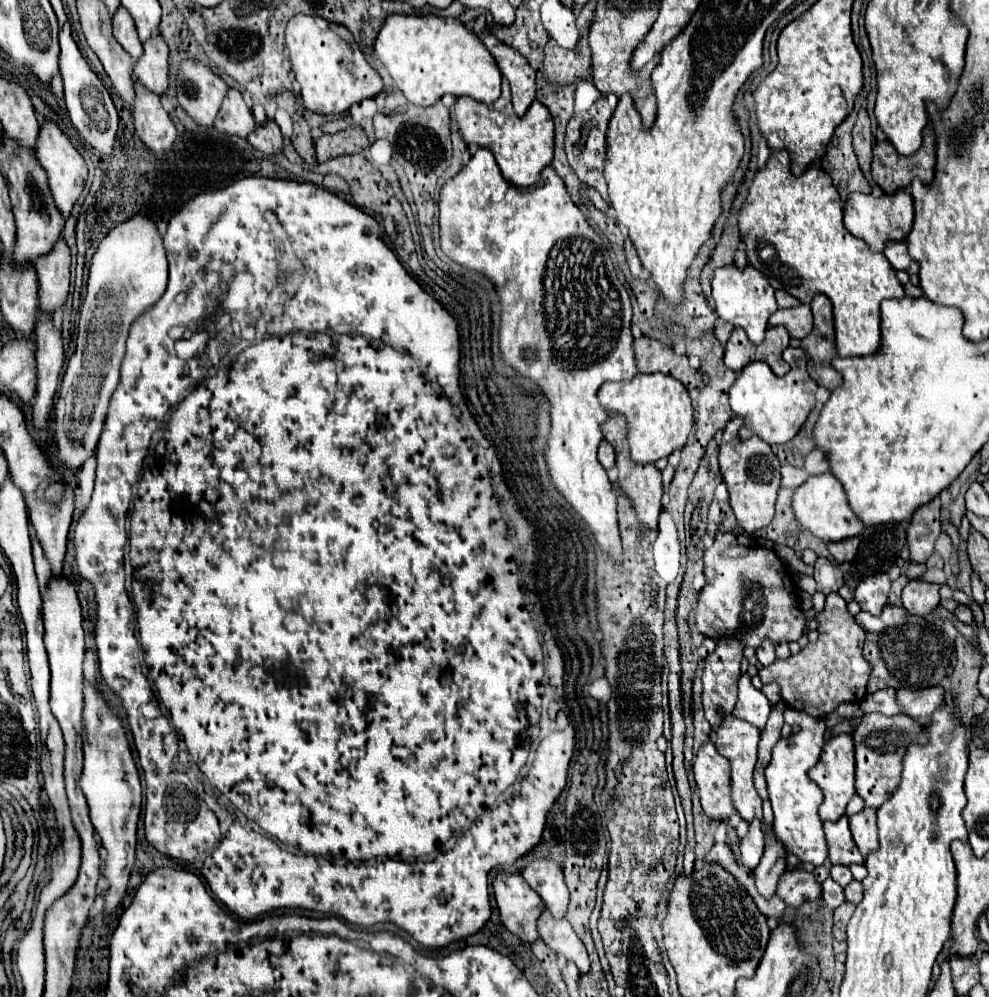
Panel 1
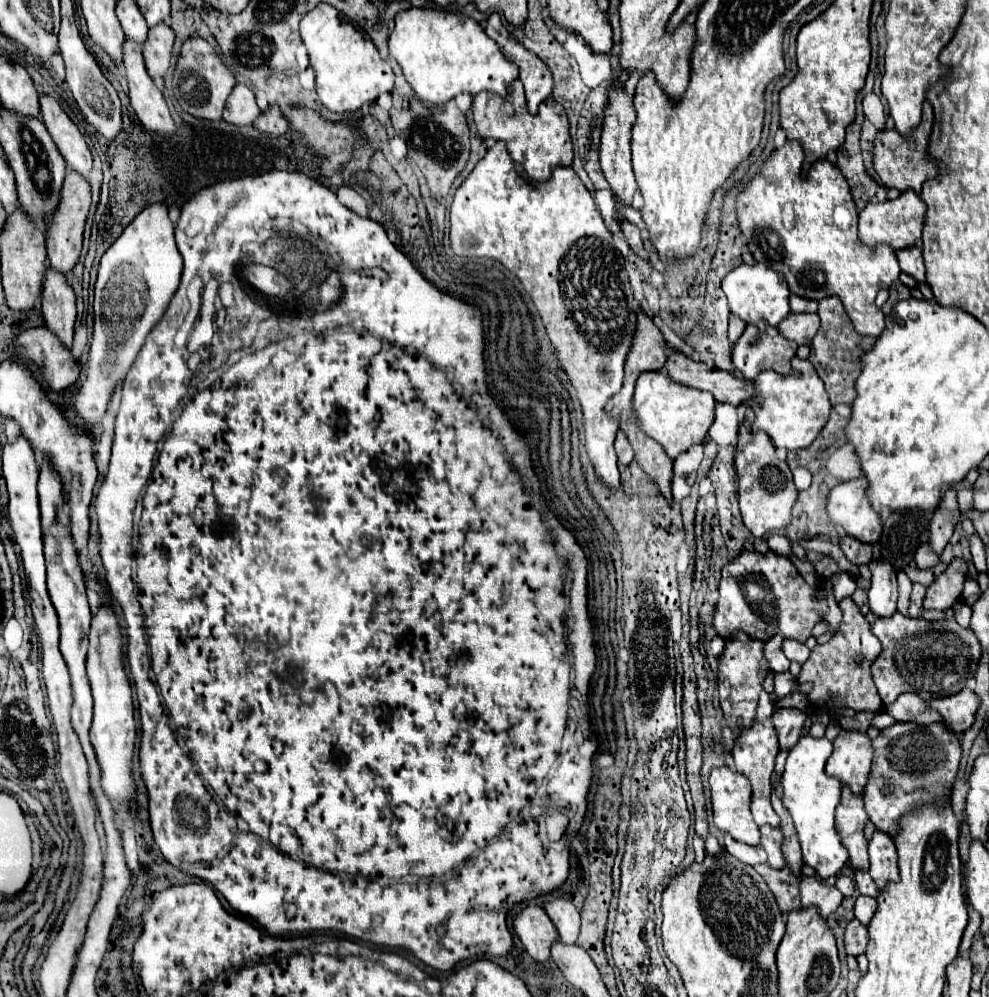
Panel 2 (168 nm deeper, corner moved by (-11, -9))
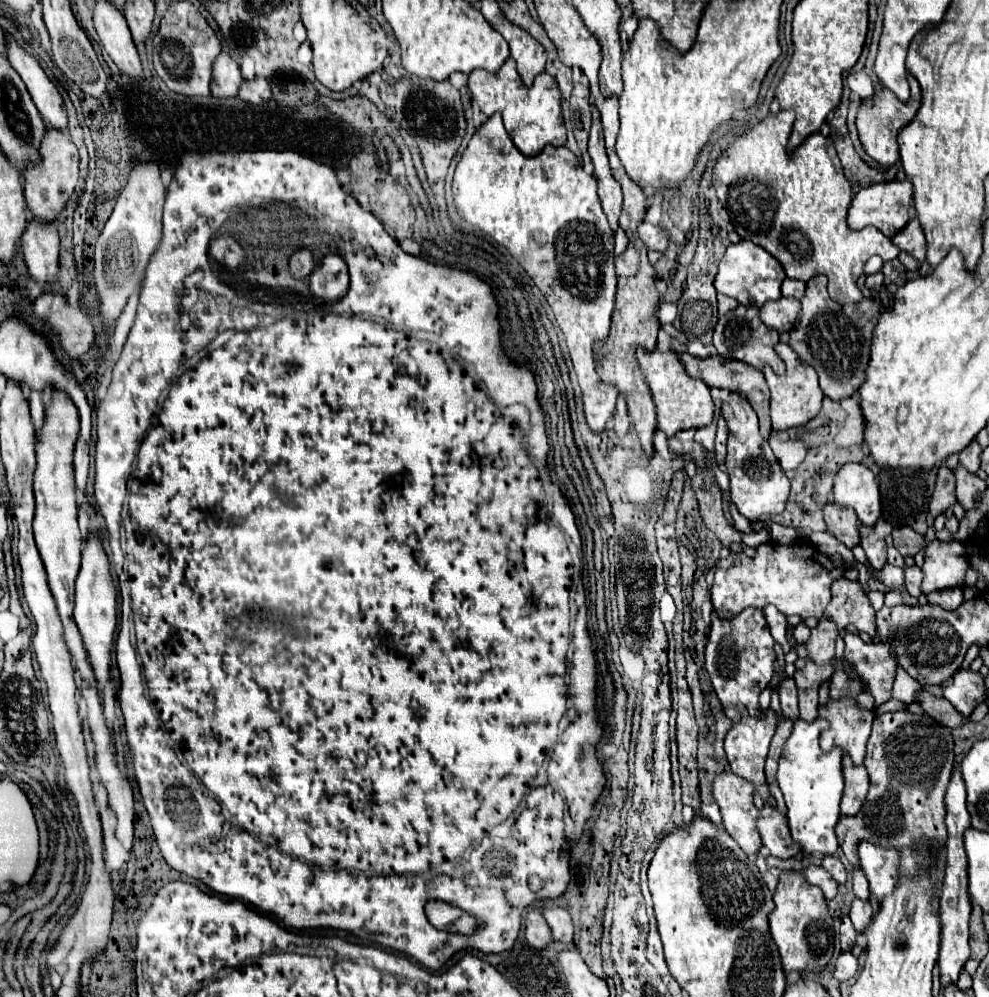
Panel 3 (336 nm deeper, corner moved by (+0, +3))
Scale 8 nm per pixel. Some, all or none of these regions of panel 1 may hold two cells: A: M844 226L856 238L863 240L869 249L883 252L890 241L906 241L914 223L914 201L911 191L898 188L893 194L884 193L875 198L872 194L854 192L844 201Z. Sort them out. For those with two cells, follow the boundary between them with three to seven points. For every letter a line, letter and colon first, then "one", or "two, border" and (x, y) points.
A: one

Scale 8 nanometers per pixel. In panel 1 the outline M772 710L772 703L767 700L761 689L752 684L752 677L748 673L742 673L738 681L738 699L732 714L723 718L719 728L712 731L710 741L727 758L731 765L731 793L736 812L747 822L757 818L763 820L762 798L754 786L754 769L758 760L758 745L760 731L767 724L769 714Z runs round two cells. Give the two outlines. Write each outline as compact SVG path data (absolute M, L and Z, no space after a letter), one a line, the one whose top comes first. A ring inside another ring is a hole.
M742 673L738 681L738 699L732 716L753 724L761 731L767 724L771 710L772 703L761 689L752 684L752 677L748 673Z
M728 714L723 718L719 728L712 731L710 741L713 742L721 756L729 760L731 765L731 793L736 812L749 823L755 818L762 821L762 798L754 786L754 769L758 760L760 730L753 724Z

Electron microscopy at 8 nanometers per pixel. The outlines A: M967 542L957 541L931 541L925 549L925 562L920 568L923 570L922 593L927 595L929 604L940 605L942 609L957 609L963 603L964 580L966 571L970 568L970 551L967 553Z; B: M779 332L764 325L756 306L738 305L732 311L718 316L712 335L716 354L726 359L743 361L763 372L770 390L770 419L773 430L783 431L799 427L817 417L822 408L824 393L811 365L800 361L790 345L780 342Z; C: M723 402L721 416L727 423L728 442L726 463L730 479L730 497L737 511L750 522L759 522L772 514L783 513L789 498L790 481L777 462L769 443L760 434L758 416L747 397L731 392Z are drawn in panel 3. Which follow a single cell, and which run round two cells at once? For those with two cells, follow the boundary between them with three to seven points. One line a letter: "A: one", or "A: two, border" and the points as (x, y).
A: two, border (961, 588), (943, 588), (926, 594)
B: two, border (780, 342), (773, 348), (783, 362), (784, 372), (779, 375), (767, 366), (762, 370)
C: one

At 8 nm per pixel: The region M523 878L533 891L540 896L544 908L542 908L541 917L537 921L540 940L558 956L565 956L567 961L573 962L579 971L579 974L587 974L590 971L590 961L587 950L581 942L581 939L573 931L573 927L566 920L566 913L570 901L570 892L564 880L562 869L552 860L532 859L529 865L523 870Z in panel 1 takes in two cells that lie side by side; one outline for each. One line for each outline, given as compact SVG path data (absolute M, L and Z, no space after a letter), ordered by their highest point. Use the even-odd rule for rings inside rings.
M532 859L522 875L529 887L540 896L544 907L551 911L553 919L562 920L566 917L570 892L562 869L555 862Z
M547 907L542 908L541 917L537 921L540 940L558 956L565 956L567 961L573 962L579 974L587 974L590 971L590 961L587 950L581 939L573 931L566 917L555 920Z

